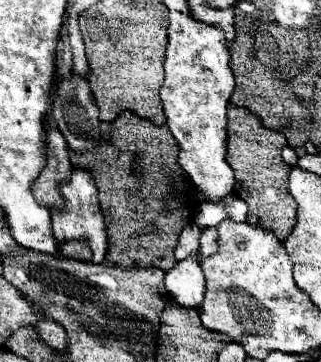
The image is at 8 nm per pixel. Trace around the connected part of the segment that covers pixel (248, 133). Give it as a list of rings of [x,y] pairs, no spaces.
[[[229,104],[227,122],[227,162],[235,172],[235,194],[249,204],[247,222],[273,230],[283,242],[291,234],[297,214],[297,202],[287,188],[291,166],[281,158],[287,138],[281,132],[265,128],[261,118],[243,106]]]

